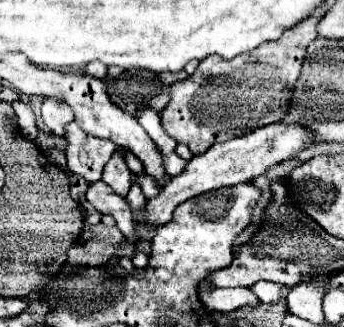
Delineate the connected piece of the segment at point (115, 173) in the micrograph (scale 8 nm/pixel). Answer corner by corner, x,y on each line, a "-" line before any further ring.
116,147
116,151
114,151
112,159
106,163
104,175
102,175
102,181
106,185
110,185
122,197
126,197
126,193
130,189
130,169
126,165
126,153
128,153
128,149

